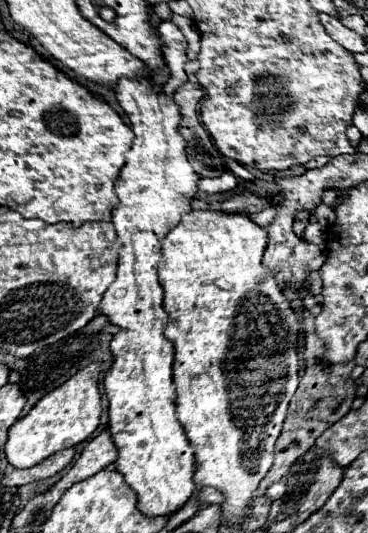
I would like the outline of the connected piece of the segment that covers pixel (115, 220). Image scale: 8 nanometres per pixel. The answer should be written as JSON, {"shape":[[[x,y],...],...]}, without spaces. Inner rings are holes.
{"shape":[[[120,79],[114,85],[116,99],[120,107],[126,111],[132,131],[134,131],[134,161],[126,163],[120,171],[120,183],[116,187],[120,203],[112,211],[112,225],[116,227],[116,235],[122,243],[122,251],[118,257],[118,271],[116,281],[106,289],[100,301],[100,313],[108,315],[110,321],[122,327],[120,333],[112,337],[110,349],[114,355],[114,363],[104,377],[104,389],[108,397],[108,431],[112,441],[118,449],[118,457],[114,461],[116,471],[124,475],[124,481],[136,491],[138,507],[148,517],[166,515],[188,501],[188,497],[196,491],[192,481],[194,471],[194,449],[190,447],[186,433],[176,419],[176,405],[174,405],[174,381],[172,381],[172,361],[174,361],[174,347],[164,337],[164,319],[166,311],[162,309],[162,287],[158,283],[158,267],[160,267],[160,237],[164,237],[172,225],[176,225],[188,211],[190,199],[196,195],[196,181],[198,173],[186,159],[186,141],[176,131],[180,123],[180,111],[172,99],[152,89],[150,79],[128,81]]]}

